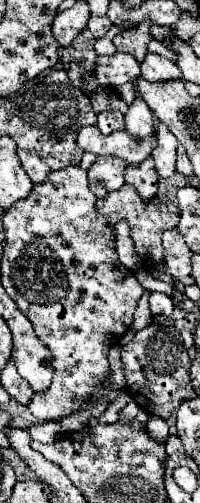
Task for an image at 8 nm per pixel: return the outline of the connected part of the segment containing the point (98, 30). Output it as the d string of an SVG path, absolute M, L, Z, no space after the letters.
M91 16L91 18L89 18L89 24L87 24L89 32L91 32L95 38L101 38L111 26L113 26L113 24L111 24L111 20L109 20L107 16Z

